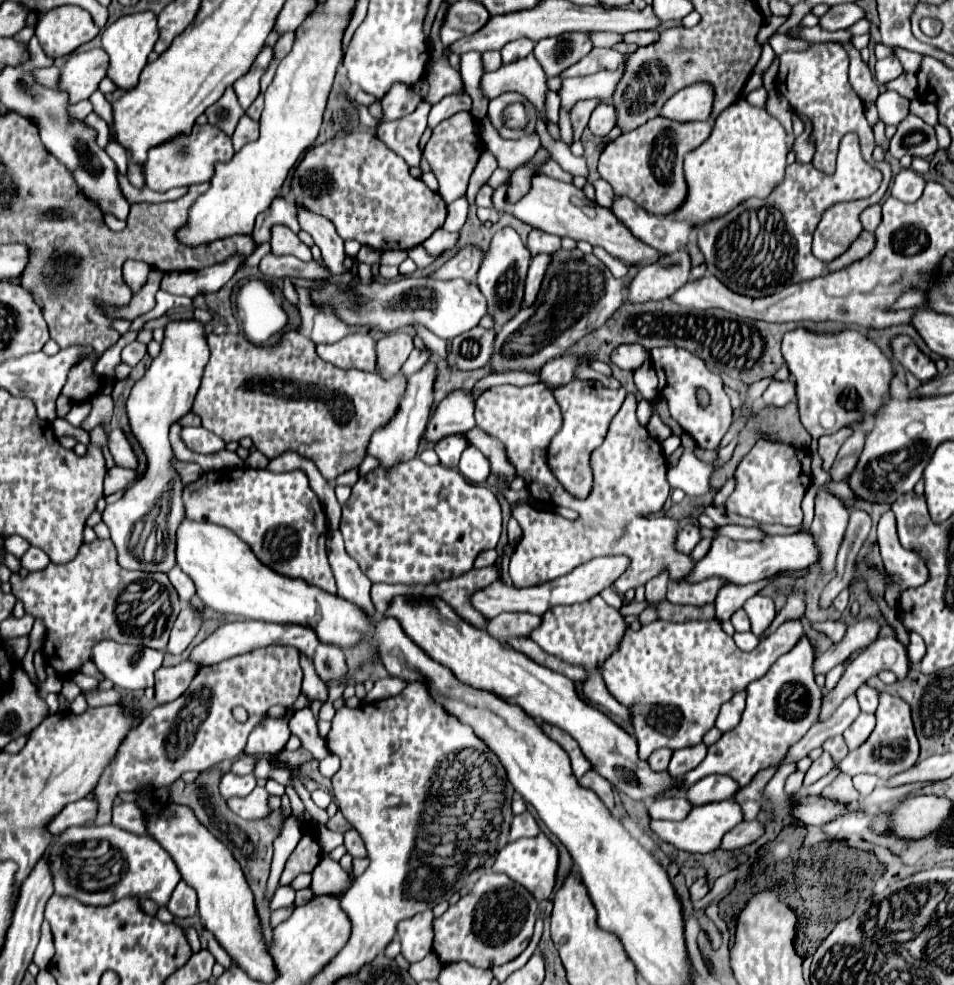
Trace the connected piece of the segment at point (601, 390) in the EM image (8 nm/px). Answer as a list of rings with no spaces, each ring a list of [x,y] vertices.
[[[576,380],[562,388],[556,388],[556,400],[562,408],[564,426],[554,436],[550,448],[548,448],[548,462],[554,470],[556,478],[578,498],[586,498],[592,488],[592,474],[588,458],[596,446],[606,436],[606,430],[614,418],[614,414],[620,408],[620,392],[604,388],[598,380]]]

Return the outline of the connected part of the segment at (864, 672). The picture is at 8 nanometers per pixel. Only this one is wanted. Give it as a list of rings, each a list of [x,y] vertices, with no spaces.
[[[878,638],[862,654],[858,654],[854,660],[848,662],[840,682],[832,690],[824,692],[818,720],[828,720],[838,708],[838,702],[854,694],[854,690],[860,684],[864,684],[870,676],[878,674],[880,670],[892,670],[898,680],[906,678],[908,672],[906,650],[904,646],[898,646],[896,638]]]

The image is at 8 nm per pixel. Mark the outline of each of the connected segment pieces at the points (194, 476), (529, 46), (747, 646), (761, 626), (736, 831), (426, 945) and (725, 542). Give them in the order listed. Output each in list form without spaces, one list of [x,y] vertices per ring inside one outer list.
[[[178,462],[176,468],[178,468],[184,484],[188,484],[192,480],[198,480],[200,474],[202,474],[202,468],[198,464],[192,464],[192,462]]]
[[[520,38],[518,42],[510,42],[500,50],[502,62],[508,64],[508,62],[514,62],[518,58],[526,58],[528,54],[532,54],[532,50],[534,50],[534,42],[526,40],[526,38]]]
[[[736,632],[736,634],[734,634],[734,640],[736,640],[736,646],[738,646],[740,650],[744,650],[744,652],[754,650],[754,648],[758,646],[758,642],[760,642],[758,638],[754,638],[752,632],[744,632],[744,634]]]
[[[756,594],[756,596],[748,598],[742,608],[744,608],[744,612],[748,614],[748,618],[752,622],[752,632],[756,636],[760,636],[776,616],[774,600],[770,596],[762,596],[762,594]]]
[[[752,820],[752,822],[740,822],[738,826],[734,826],[730,832],[724,834],[722,842],[720,842],[720,850],[726,852],[736,852],[742,850],[744,846],[752,844],[754,840],[758,840],[764,832],[764,826],[760,820]]]
[[[426,910],[426,912],[420,912],[414,918],[402,920],[398,924],[398,938],[402,942],[402,956],[408,962],[418,962],[428,952],[432,952],[432,946],[434,946],[432,920],[434,920],[432,910]]]
[[[800,532],[790,536],[768,536],[764,542],[740,542],[740,540],[714,534],[708,554],[702,560],[698,560],[692,572],[686,574],[686,578],[682,578],[680,582],[698,584],[708,578],[722,578],[730,584],[748,584],[748,582],[758,582],[768,576],[774,576],[780,570],[808,568],[816,560],[818,560],[818,550],[812,542],[810,532]]]

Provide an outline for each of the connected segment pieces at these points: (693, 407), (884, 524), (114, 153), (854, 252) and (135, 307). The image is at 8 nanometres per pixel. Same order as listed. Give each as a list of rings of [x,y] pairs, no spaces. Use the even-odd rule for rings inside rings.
[[[676,346],[652,348],[650,356],[652,356],[654,370],[660,376],[658,394],[662,398],[666,398],[666,402],[670,406],[672,418],[684,428],[684,432],[688,432],[692,436],[692,440],[698,444],[698,448],[702,448],[702,450],[716,450],[718,442],[722,440],[722,436],[728,432],[728,428],[732,424],[730,398],[722,390],[720,376],[710,372],[706,362],[702,362],[702,358],[690,354],[690,352],[682,350],[682,348],[676,348]],[[698,386],[706,388],[708,394],[710,394],[710,404],[706,408],[698,406],[698,400],[696,400],[696,388]]]
[[[886,512],[878,522],[878,544],[880,554],[884,560],[884,568],[888,574],[896,574],[902,578],[900,586],[892,586],[886,590],[886,602],[888,606],[896,606],[898,592],[904,586],[920,586],[928,580],[928,570],[924,566],[924,560],[910,550],[904,550],[896,536],[896,520],[892,512]]]
[[[114,136],[114,138],[110,138],[106,152],[108,152],[108,156],[110,156],[110,158],[116,162],[118,172],[120,172],[122,176],[126,176],[126,172],[128,172],[128,168],[126,168],[126,154],[124,154],[122,144],[116,140],[116,136]]]
[[[862,230],[862,236],[858,236],[844,254],[840,254],[838,258],[834,258],[834,262],[828,262],[828,270],[834,272],[834,270],[840,270],[840,268],[848,266],[854,260],[860,260],[866,254],[870,254],[872,248],[874,248],[874,234]]]
[[[152,268],[146,286],[132,298],[130,306],[126,306],[124,310],[108,310],[108,314],[114,316],[114,318],[128,318],[128,320],[134,320],[134,318],[138,318],[140,314],[150,312],[150,310],[156,306],[156,292],[160,290],[162,276],[164,276],[164,272]]]

